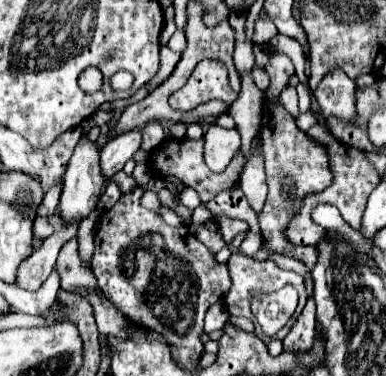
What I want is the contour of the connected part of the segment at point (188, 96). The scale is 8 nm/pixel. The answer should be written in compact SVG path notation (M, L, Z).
M202 60L188 78L188 82L170 96L170 106L189 111L212 99L232 104L236 100L236 92L230 88L226 68L222 62Z

